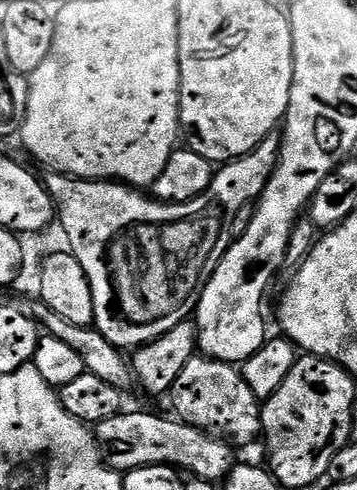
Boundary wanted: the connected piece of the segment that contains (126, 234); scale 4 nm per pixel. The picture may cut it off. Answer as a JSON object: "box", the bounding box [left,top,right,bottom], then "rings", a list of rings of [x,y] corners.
{"box":[42,134,280,349],"rings":[[[278,134],[266,135],[249,154],[222,164],[212,174],[209,189],[184,203],[160,203],[150,194],[119,181],[73,179],[58,173],[42,176],[43,186],[55,201],[57,223],[63,226],[66,246],[87,274],[93,293],[93,326],[112,345],[120,349],[143,347],[194,316],[199,294],[233,242],[233,217],[237,217],[241,209],[251,207],[265,185],[269,185],[269,177],[273,177],[280,142]]]}

